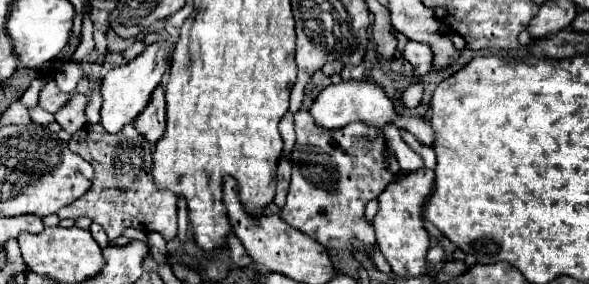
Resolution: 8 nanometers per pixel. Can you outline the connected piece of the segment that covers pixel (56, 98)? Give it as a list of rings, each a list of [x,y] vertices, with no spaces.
[[[45,74],[43,78],[45,78],[45,86],[43,86],[41,94],[39,94],[39,106],[41,106],[43,110],[55,114],[55,112],[71,98],[71,94],[63,94],[63,92],[57,88],[53,74]]]

